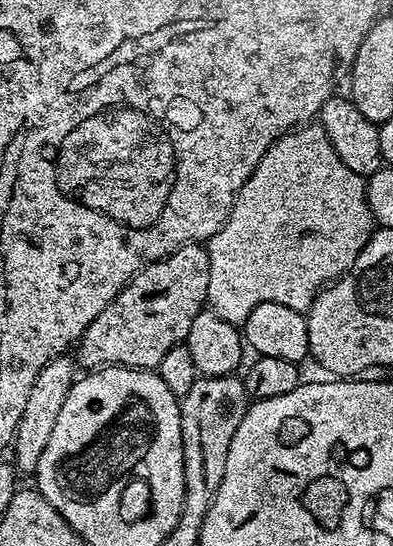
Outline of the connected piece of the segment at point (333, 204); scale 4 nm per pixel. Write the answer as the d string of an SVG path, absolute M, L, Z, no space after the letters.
M304 124L291 131L290 134L281 136L261 156L253 176L241 188L229 216L225 220L222 228L216 232L206 243L207 255L209 256L209 288L207 289L207 306L217 316L223 320L229 320L229 324L239 326L257 304L285 304L285 308L294 310L308 311L311 309L311 301L315 299L324 286L335 281L336 278L347 271L348 268L357 260L357 256L365 248L365 244L370 240L373 231L376 229L374 213L371 209L367 184L364 178L357 172L349 172L345 168L341 156L333 152L333 144L329 144L329 136L325 136L322 126L318 124Z

